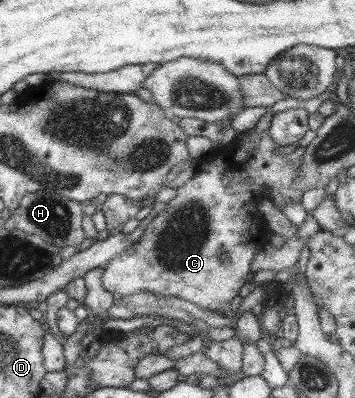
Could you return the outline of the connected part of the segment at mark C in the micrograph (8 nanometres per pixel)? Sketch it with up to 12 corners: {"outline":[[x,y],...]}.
{"outline":[[266,129],[197,159],[101,268],[113,297],[229,303],[300,202]]}

